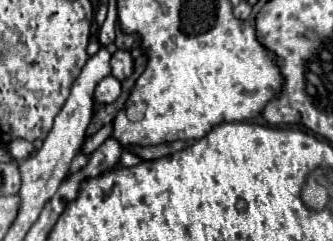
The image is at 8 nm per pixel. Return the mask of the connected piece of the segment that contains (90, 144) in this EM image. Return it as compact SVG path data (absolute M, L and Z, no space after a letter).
M112 123L104 126L92 136L87 137L82 145L82 152L85 154L91 154L111 135Z

